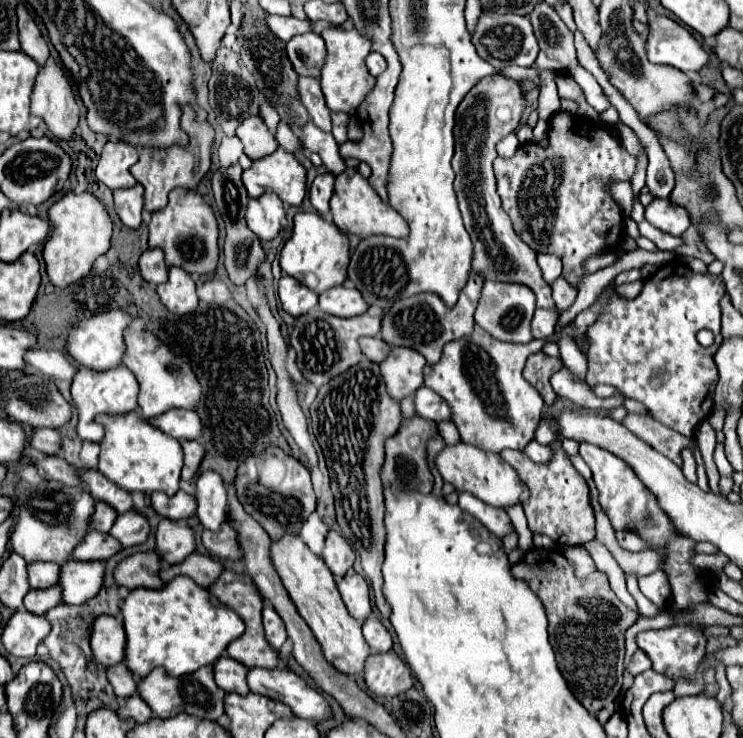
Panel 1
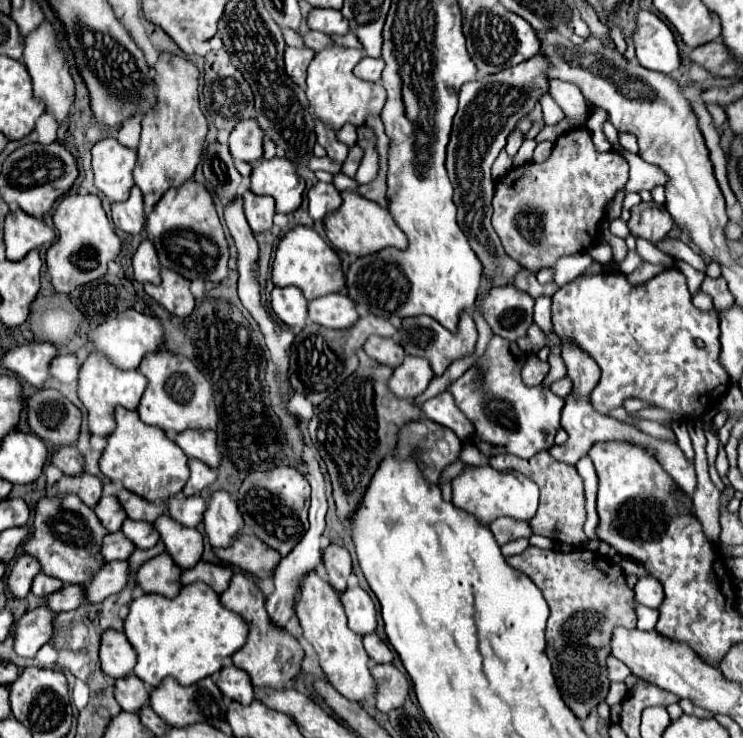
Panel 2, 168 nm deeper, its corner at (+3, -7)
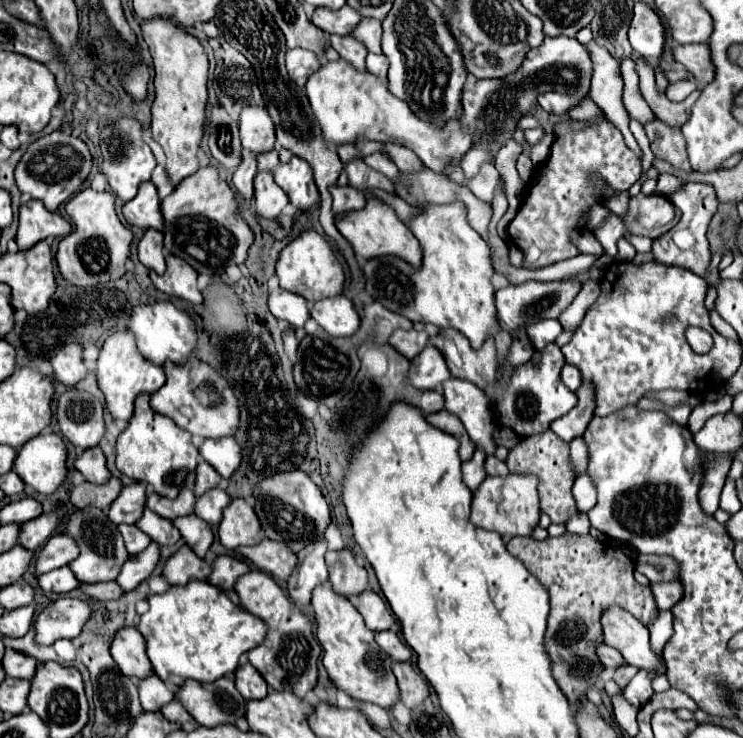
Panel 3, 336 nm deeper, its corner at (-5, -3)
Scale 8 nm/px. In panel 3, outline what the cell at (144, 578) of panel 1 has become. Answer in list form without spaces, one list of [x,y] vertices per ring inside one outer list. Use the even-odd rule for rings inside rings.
[[[188,545],[180,547],[164,565],[164,577],[168,579],[170,585],[186,585],[192,577],[208,579],[210,573],[212,565],[194,555],[194,551]]]

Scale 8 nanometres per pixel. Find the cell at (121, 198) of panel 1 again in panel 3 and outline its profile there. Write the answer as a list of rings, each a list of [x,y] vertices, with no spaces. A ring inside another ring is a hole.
[[[152,181],[142,183],[142,187],[138,189],[138,195],[132,201],[128,201],[122,209],[126,221],[130,225],[136,225],[142,229],[148,229],[148,227],[162,229],[164,219],[162,219],[160,211],[162,211],[160,197],[158,197],[158,191]]]

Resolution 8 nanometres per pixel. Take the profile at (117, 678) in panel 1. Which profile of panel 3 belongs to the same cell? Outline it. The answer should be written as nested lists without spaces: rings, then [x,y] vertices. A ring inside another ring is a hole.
[[[158,675],[142,679],[138,689],[140,689],[142,707],[152,713],[158,713],[164,707],[164,703],[170,703],[174,699],[174,693],[162,683],[162,679],[158,679]]]

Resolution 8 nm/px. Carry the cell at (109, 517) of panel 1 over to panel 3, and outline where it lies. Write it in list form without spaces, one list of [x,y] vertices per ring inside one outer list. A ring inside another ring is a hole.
[[[134,483],[128,487],[122,487],[118,499],[110,505],[108,517],[120,525],[120,523],[128,523],[134,525],[140,517],[142,511],[146,507],[146,485],[144,483]]]

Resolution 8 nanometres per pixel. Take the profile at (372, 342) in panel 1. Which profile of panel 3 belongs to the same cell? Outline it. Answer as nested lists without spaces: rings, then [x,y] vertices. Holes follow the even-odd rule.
[[[396,329],[396,331],[390,335],[388,343],[390,343],[392,347],[396,347],[404,357],[414,359],[414,357],[428,345],[428,333],[426,333],[426,331],[414,331],[414,329],[410,329],[410,331]]]

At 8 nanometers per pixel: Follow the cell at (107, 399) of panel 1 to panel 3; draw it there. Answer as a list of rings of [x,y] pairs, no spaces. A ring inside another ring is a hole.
[[[116,331],[104,341],[104,345],[100,349],[100,357],[98,357],[96,377],[98,377],[98,385],[106,397],[106,405],[110,409],[112,417],[124,419],[124,421],[128,421],[132,417],[134,399],[140,395],[140,391],[154,393],[164,385],[164,379],[166,379],[160,365],[154,365],[142,357],[142,353],[138,351],[138,347],[134,343],[134,335],[130,331]]]

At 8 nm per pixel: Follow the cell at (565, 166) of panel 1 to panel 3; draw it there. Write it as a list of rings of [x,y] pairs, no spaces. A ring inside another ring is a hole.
[[[562,119],[554,125],[552,153],[540,167],[540,175],[530,183],[518,215],[508,225],[510,239],[524,253],[522,267],[526,269],[548,267],[578,255],[578,249],[570,243],[570,233],[578,227],[582,213],[598,201],[596,189],[588,179],[590,171],[598,171],[612,189],[630,189],[642,173],[640,159],[626,147],[622,133],[610,121],[604,119],[578,131],[572,129],[572,123],[574,119]]]

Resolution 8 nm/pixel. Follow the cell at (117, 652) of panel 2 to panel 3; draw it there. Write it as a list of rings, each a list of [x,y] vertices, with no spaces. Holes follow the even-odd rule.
[[[136,627],[120,629],[110,653],[126,677],[146,679],[154,673],[150,667],[150,659],[146,659],[146,643]]]

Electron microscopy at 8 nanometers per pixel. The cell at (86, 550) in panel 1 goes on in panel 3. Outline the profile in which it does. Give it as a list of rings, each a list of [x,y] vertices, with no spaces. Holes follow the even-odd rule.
[[[118,525],[118,529],[120,529],[122,537],[124,537],[124,543],[126,543],[126,549],[128,549],[130,555],[142,553],[142,551],[150,545],[150,541],[152,541],[152,539],[150,539],[144,531],[140,531],[136,525]]]

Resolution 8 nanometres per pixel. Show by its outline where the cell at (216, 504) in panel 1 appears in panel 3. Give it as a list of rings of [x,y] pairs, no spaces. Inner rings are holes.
[[[232,499],[232,503],[224,509],[224,519],[220,523],[218,535],[226,549],[236,549],[240,545],[260,543],[256,539],[260,531],[260,521],[254,509],[244,499]]]

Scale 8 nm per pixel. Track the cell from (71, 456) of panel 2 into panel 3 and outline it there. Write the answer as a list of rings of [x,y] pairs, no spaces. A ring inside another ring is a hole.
[[[100,447],[86,449],[76,459],[76,469],[86,477],[90,483],[106,483],[110,479],[110,471],[106,467],[106,457]]]

